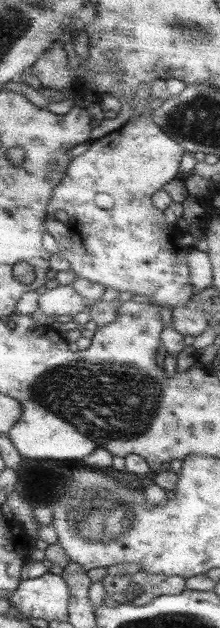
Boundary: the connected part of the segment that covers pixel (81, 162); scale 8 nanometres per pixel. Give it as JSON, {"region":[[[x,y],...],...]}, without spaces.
{"region":[[[145,87],[138,88],[130,100],[131,108],[133,108],[133,116],[131,116],[120,129],[112,131],[99,139],[90,141],[90,148],[85,151],[85,153],[82,153],[81,156],[72,157],[66,175],[63,177],[63,180],[61,180],[61,183],[53,189],[53,195],[51,195],[52,198],[48,203],[47,209],[47,215],[49,216],[56,216],[59,213],[66,217],[69,216],[65,226],[67,226],[67,230],[69,230],[72,240],[71,245],[65,247],[65,245],[57,243],[55,239],[49,236],[46,236],[42,240],[42,245],[50,256],[60,255],[62,258],[66,259],[76,277],[103,285],[105,288],[114,288],[120,293],[132,292],[135,295],[145,295],[150,298],[150,304],[152,306],[167,306],[167,308],[172,309],[176,306],[184,305],[190,299],[190,296],[194,295],[193,287],[189,280],[189,255],[196,249],[196,246],[190,239],[190,231],[183,231],[177,225],[169,225],[167,219],[165,219],[165,215],[163,215],[163,211],[169,208],[170,204],[173,202],[169,194],[162,190],[163,185],[176,179],[175,177],[179,174],[179,162],[181,162],[181,158],[183,158],[183,154],[185,154],[186,150],[183,148],[182,144],[175,142],[170,136],[167,136],[166,132],[163,132],[162,128],[159,128],[155,124],[155,121],[152,119],[153,110],[150,109],[149,105],[151,100],[150,89],[146,89]]]}

